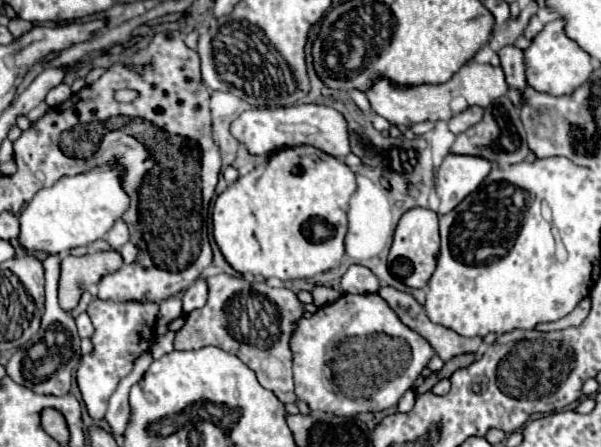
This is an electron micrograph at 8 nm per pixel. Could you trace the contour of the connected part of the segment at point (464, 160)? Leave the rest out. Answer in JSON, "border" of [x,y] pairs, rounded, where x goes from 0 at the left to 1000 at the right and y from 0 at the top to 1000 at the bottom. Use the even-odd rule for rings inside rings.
{"border":[[[745,347],[729,383],[725,432],[732,441],[729,481],[752,472],[775,436],[782,436],[822,369],[802,351]]]}

